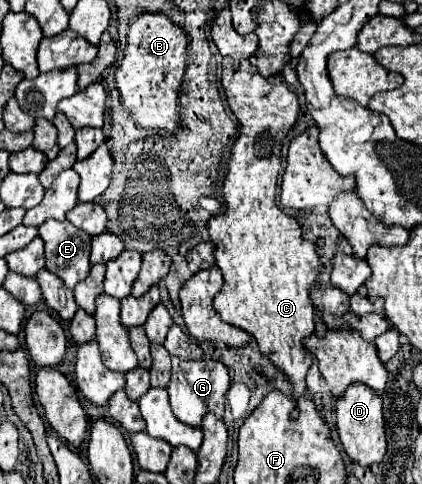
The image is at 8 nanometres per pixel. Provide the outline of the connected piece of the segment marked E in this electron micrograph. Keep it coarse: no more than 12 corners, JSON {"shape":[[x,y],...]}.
{"shape":[[70,221],[38,231],[46,269],[74,289],[90,273],[90,241]]}

